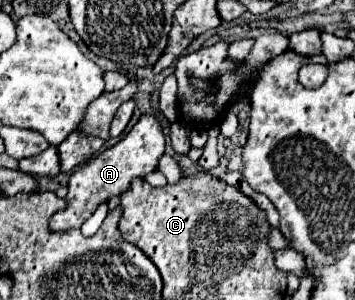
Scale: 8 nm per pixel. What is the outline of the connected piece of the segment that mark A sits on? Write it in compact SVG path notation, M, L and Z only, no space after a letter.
M152 114L140 116L134 128L114 146L104 150L102 154L88 160L84 166L78 166L68 182L66 194L66 208L50 218L50 230L62 232L70 228L80 228L84 220L88 220L96 208L108 202L114 196L124 194L130 188L130 182L136 178L146 178L150 172L158 170L160 156L164 154L164 134L158 124L158 118Z

